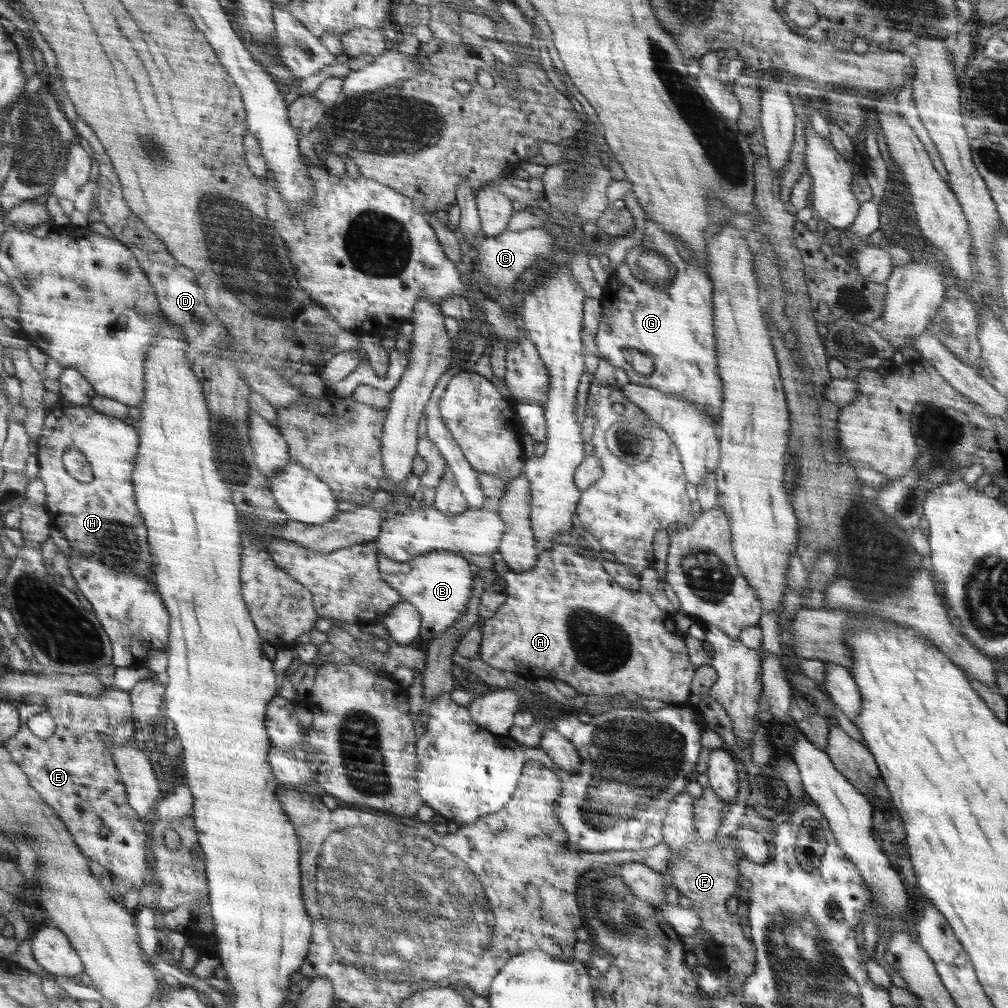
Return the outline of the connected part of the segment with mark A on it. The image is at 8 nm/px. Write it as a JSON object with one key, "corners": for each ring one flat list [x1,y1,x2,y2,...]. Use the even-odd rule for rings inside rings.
{"corners":[[558,544,558,546,541,552,539,562,534,568,524,572,508,571,502,577,502,585,505,588,505,593,508,598,502,604,496,614,491,619,486,620,483,626,483,638,480,643,479,658,487,665,494,667,500,671,508,671,521,676,526,673,533,674,534,676,542,676,544,679,562,680,574,688,578,693,592,694,592,695,608,695,618,692,634,692,641,698,656,698,667,703,686,703,693,699,691,694,692,690,692,677,696,673,696,666,690,662,688,654,686,654,686,646,684,640,684,633,678,634,674,628,675,622,672,624,666,618,666,612,660,610,656,603,651,598,649,593,644,593,642,590,632,591,626,590,620,585,603,567,602,557,594,555,590,552,584,556,576,554,574,550,570,550,570,545]]}

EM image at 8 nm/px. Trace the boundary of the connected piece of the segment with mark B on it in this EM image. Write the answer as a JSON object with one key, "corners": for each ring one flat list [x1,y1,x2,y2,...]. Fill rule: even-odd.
{"corners":[[430,551,404,562,382,558,379,568,391,588,418,610,421,617,419,637,427,644,452,631,466,615,474,592,475,570,460,552]]}

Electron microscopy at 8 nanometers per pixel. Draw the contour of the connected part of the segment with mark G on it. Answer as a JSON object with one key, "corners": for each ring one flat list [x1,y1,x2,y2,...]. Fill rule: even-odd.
{"corners":[[646,218,643,234,642,246,646,252,638,262,638,275,635,275,631,268,625,265,625,262,616,268,610,268,610,279,601,296,602,315,595,337,600,356,608,360,612,366,623,368,631,383,684,397,702,411,706,411,716,421,716,424,719,424,723,389,720,373,718,373,718,355,716,355,716,339,714,339,714,307,712,307,714,285,707,273,691,260,691,253,674,234,662,230,650,218],[668,263,676,268,676,277,668,286,660,289,658,281,666,279,670,273],[628,347,635,348,649,356,653,360,654,371,644,374,632,369,631,363,623,356,625,348]]}

